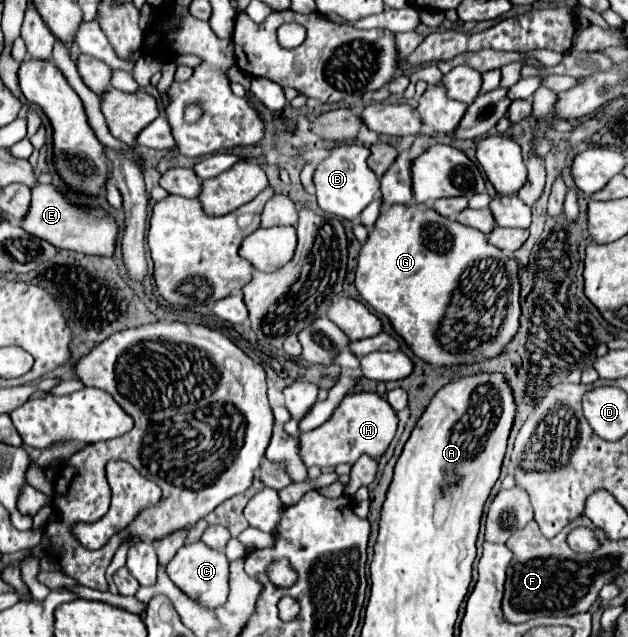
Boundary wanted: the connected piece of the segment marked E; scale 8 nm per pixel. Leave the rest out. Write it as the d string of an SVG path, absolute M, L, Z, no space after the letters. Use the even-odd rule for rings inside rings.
M41 184L33 188L31 208L25 220L21 220L21 228L31 232L33 236L49 240L57 248L103 256L103 258L111 258L115 254L115 242L119 234L117 220L103 206L75 204L65 194L61 194L53 184Z

